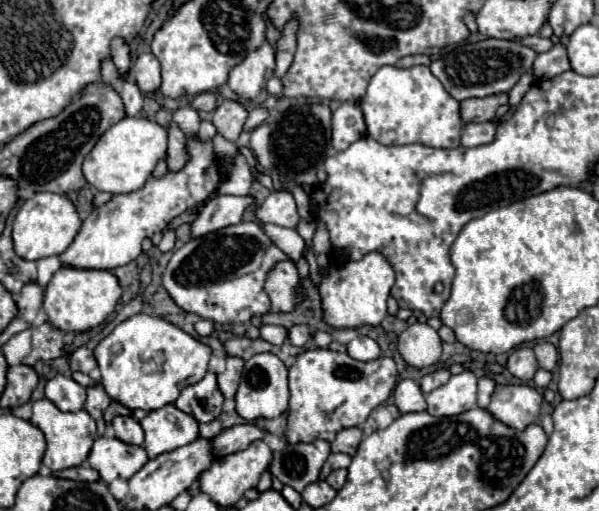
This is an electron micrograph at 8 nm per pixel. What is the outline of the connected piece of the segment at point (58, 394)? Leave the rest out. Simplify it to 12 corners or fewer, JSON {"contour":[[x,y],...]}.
{"contour":[[68,374],[46,384],[46,398],[60,410],[82,410],[86,388]]}

